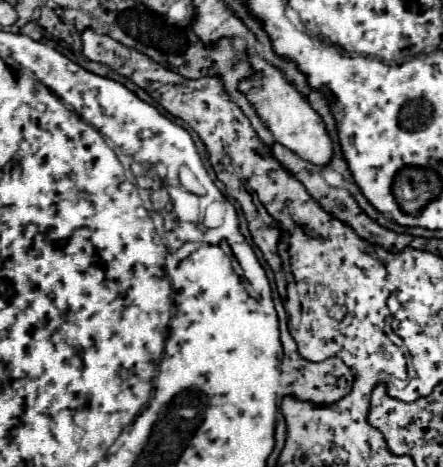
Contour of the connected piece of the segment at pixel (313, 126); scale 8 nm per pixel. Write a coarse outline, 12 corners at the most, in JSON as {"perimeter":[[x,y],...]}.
{"perimeter":[[252,54],[240,90],[276,142],[326,166],[320,114],[278,68]]}

